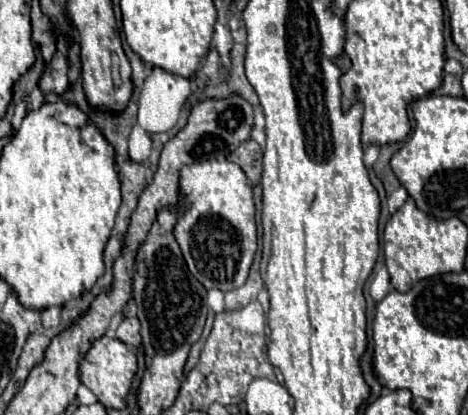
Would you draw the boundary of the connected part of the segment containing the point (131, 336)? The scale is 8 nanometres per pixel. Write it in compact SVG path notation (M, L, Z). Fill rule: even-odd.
M133 315L133 317L125 317L117 331L115 331L115 337L119 341L123 341L125 345L129 347L139 347L141 345L141 335L139 335L139 319Z

